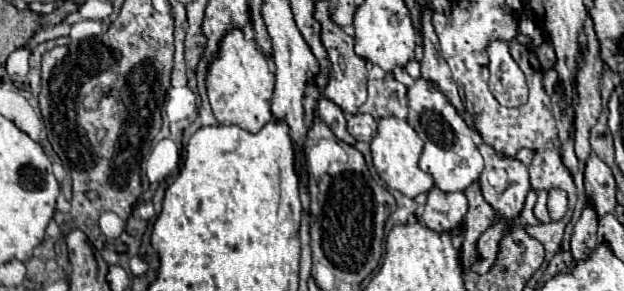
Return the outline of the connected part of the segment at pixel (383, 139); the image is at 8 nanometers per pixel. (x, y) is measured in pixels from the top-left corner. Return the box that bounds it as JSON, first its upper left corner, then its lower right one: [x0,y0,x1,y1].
[372,118,434,198]

